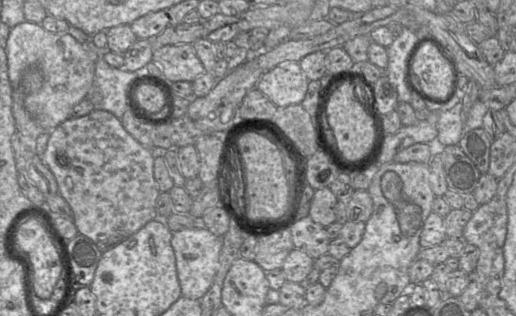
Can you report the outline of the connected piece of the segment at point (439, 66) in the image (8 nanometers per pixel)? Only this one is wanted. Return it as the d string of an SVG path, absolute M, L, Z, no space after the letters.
M426 43L420 48L413 69L426 93L438 97L447 95L452 84L452 68L436 45Z

